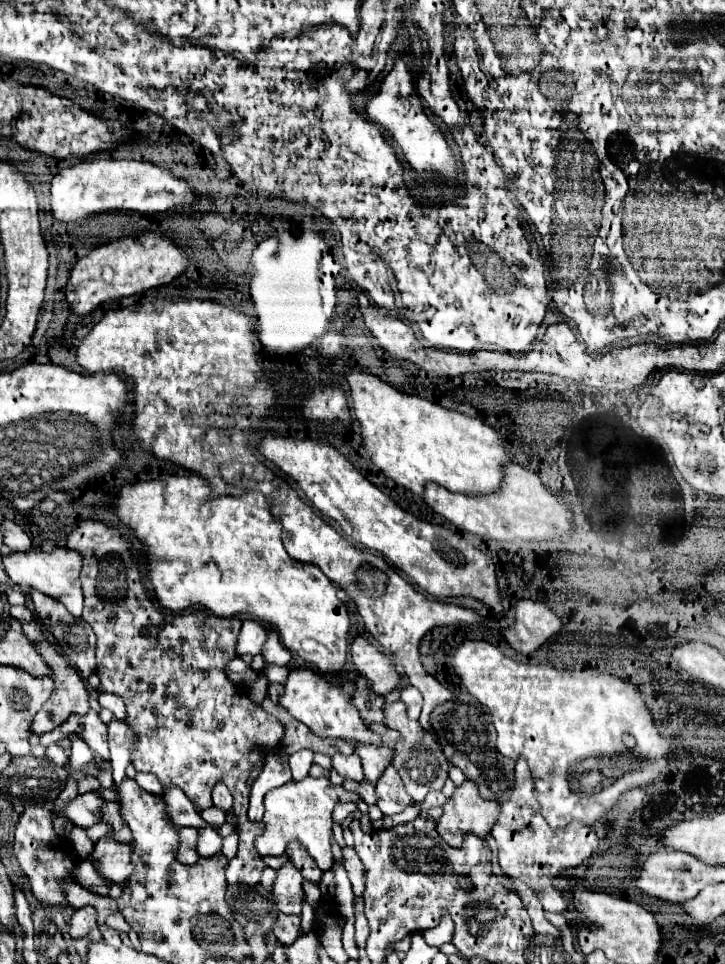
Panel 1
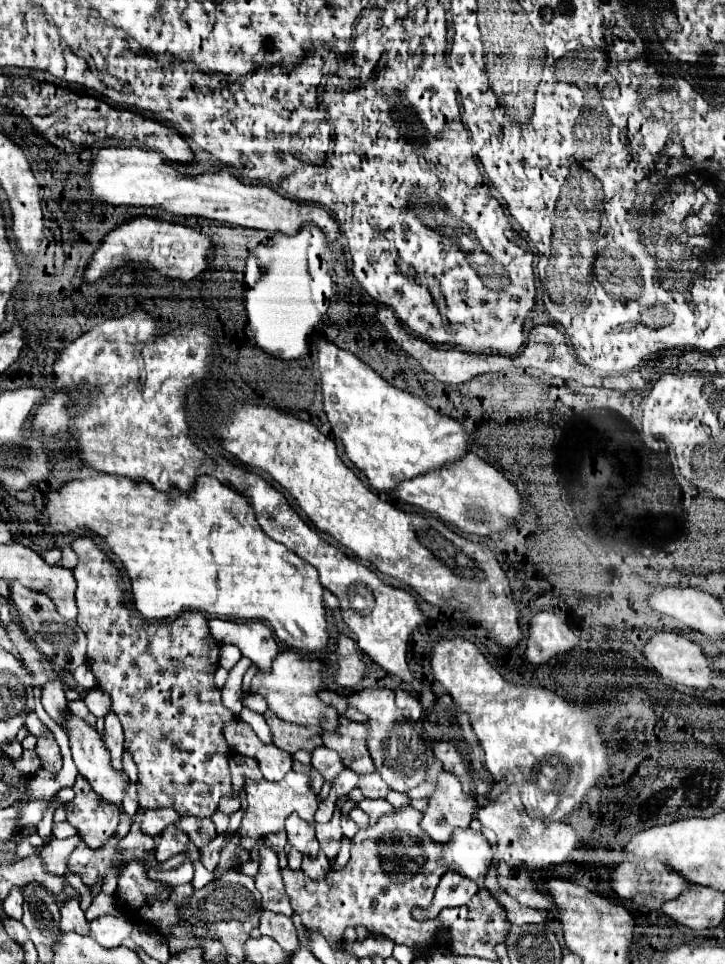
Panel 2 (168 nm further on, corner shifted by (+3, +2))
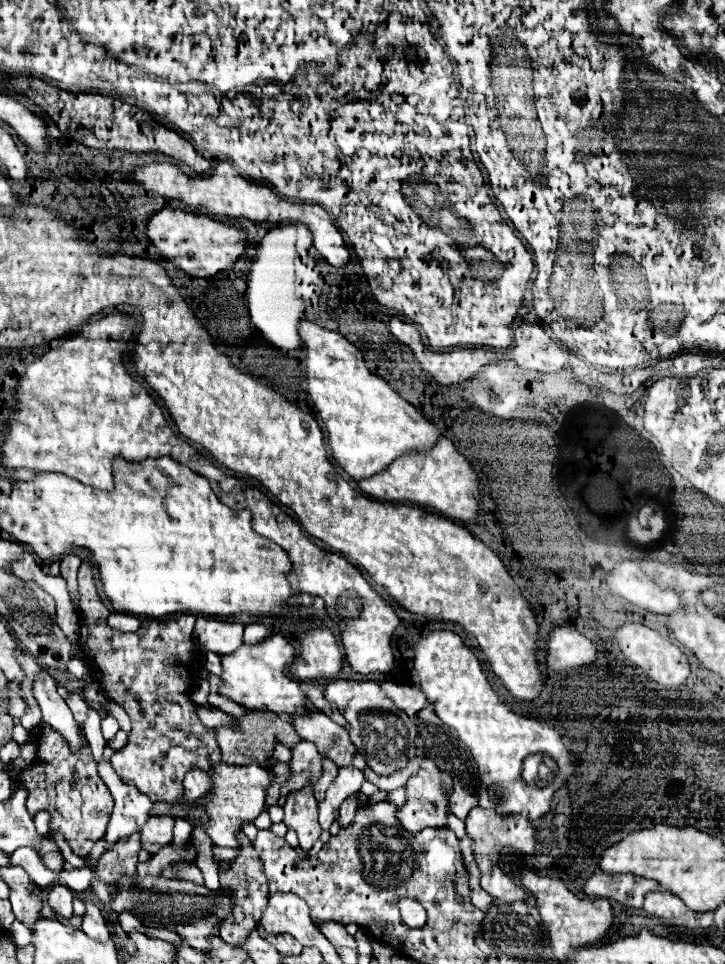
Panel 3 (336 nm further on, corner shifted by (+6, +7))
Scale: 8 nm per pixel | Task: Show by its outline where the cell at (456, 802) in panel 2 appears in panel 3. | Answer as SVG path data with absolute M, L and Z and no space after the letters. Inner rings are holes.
M424 760L422 768L416 776L412 776L406 784L408 790L408 802L398 810L398 820L402 822L402 826L412 832L418 834L420 830L432 826L432 828L442 828L446 826L446 818L450 814L450 794L452 794L452 778L438 770L438 766L432 760Z

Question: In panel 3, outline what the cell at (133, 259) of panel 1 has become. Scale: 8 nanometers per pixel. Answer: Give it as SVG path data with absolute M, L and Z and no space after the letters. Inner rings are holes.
M168 206L148 218L146 236L166 260L172 258L178 268L198 278L214 276L220 270L232 268L234 262L244 254L246 246L246 236L238 228L220 224L204 214L190 214L182 210L172 210Z

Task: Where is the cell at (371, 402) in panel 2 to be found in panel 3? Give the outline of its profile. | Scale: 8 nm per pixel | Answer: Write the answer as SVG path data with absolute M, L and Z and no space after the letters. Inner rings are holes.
M304 320L302 340L308 352L308 394L328 430L332 456L354 480L384 472L400 454L428 452L442 436L418 408L394 392L384 378L366 368L362 350L344 336Z

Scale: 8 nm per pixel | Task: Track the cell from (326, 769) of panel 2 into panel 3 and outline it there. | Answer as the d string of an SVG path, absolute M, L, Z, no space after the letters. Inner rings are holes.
M300 742L292 748L290 768L292 768L292 774L282 784L282 794L280 794L280 800L278 800L280 806L286 800L286 792L300 790L300 788L304 788L304 786L313 783L322 776L322 754L316 752L314 744Z

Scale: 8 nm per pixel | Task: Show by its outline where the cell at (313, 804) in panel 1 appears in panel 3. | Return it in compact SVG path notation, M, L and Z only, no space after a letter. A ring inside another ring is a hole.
M226 762L214 764L212 780L212 798L206 804L208 810L208 826L206 832L218 846L238 846L236 834L240 832L242 824L254 822L260 812L266 810L266 794L272 784L274 774L268 768L262 768L258 764L248 764L248 766L232 766Z

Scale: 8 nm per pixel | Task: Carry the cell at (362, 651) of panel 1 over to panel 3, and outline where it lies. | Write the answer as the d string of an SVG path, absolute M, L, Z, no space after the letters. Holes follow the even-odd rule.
M316 628L304 634L300 640L300 650L290 674L300 680L332 680L342 672L344 654L336 636L328 628Z

